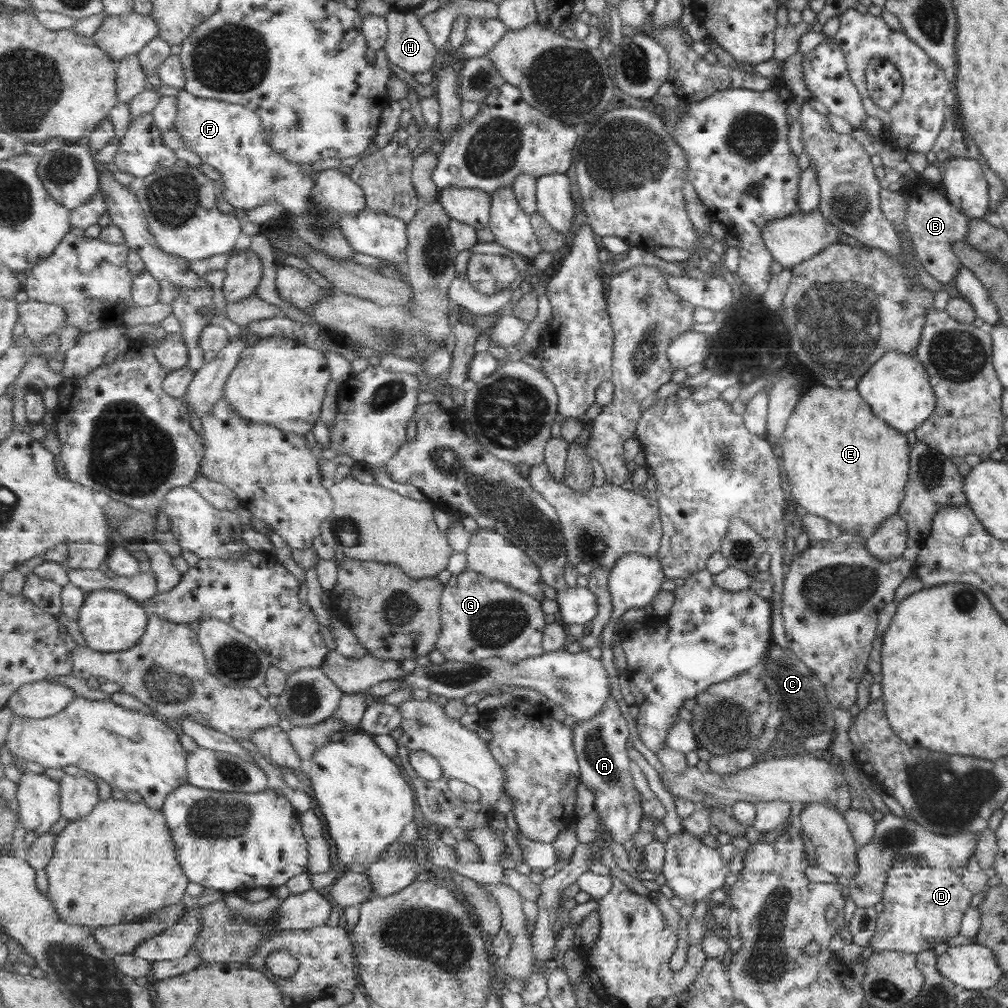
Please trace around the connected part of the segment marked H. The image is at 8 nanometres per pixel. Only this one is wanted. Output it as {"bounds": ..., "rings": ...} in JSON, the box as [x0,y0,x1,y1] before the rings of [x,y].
{"bounds":[384,10,439,75],"rings":[[[391,10],[386,19],[389,38],[384,49],[389,62],[411,75],[431,70],[439,49],[419,17],[412,12]]]}

